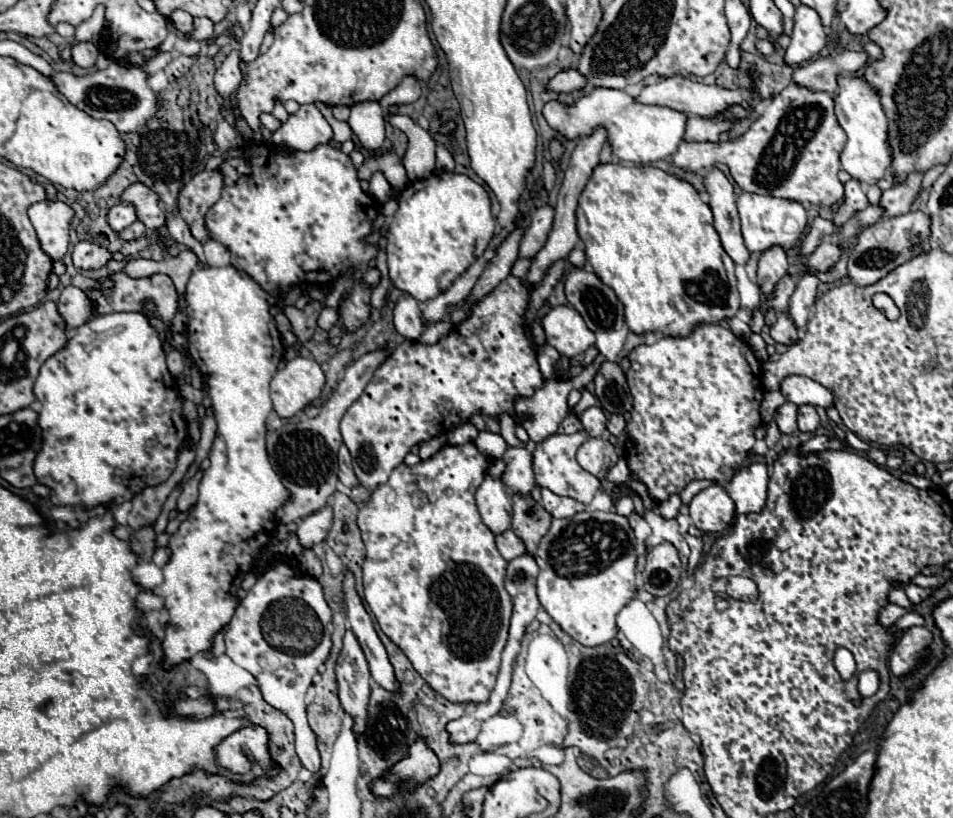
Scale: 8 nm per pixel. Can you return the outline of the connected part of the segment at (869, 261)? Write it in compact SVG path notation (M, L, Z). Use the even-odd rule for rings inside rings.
M909 211L901 217L889 217L881 219L879 223L869 225L859 233L857 245L849 253L847 271L851 281L857 285L873 285L885 273L893 271L897 265L903 265L905 261L917 257L919 253L931 251L931 233L929 233L929 215L925 211Z

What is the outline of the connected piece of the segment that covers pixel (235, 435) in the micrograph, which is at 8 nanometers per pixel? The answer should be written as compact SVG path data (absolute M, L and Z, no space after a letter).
M199 267L193 271L187 283L187 337L189 353L201 369L203 379L209 385L211 405L215 409L217 433L209 455L210 465L203 473L199 485L199 499L191 515L181 523L177 533L171 535L171 559L163 567L165 583L153 593L165 599L171 621L165 629L163 651L165 667L179 665L185 659L191 659L197 651L211 647L211 637L231 621L237 607L237 597L231 595L231 581L239 571L239 561L243 559L247 567L253 557L269 543L269 533L273 531L275 511L289 499L287 489L283 487L279 475L273 471L267 451L265 451L265 419L271 413L271 395L269 381L277 371L285 347L281 335L275 327L275 315L279 313L277 299L265 293L245 271L229 267L213 269Z

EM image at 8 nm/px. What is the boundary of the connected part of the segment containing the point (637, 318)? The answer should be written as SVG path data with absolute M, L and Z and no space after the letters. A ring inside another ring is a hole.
M597 165L591 181L579 197L577 233L585 243L585 257L597 277L609 285L625 307L625 323L631 333L663 333L687 337L697 325L719 323L739 311L735 263L725 257L719 235L713 227L713 213L699 199L695 189L655 167Z

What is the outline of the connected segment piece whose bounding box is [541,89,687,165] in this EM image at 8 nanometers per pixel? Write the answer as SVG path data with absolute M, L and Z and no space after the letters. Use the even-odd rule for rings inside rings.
M593 89L575 99L573 105L561 101L547 101L541 113L547 125L555 129L559 137L569 141L591 135L597 127L603 127L607 131L607 143L611 145L613 155L619 161L637 165L649 165L653 161L671 157L683 141L687 121L685 113L679 113L669 107L637 103L631 95L619 89Z

